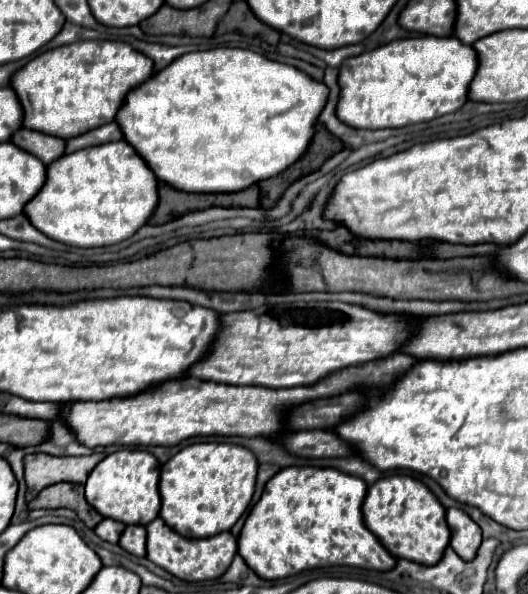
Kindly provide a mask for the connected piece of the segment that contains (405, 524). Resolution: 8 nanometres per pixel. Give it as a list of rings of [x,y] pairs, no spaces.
[[[385,476],[379,478],[365,496],[363,502],[365,526],[379,538],[379,542],[395,558],[409,558],[411,562],[433,566],[441,560],[449,546],[449,526],[445,522],[445,508],[433,496],[433,492],[411,476]]]

